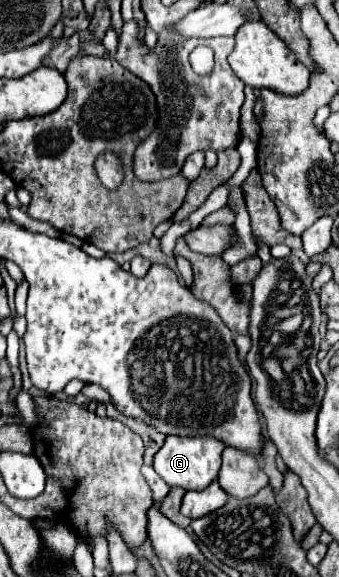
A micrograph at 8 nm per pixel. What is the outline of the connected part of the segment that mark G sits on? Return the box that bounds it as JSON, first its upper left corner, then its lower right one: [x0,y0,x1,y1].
[154,436,224,490]

